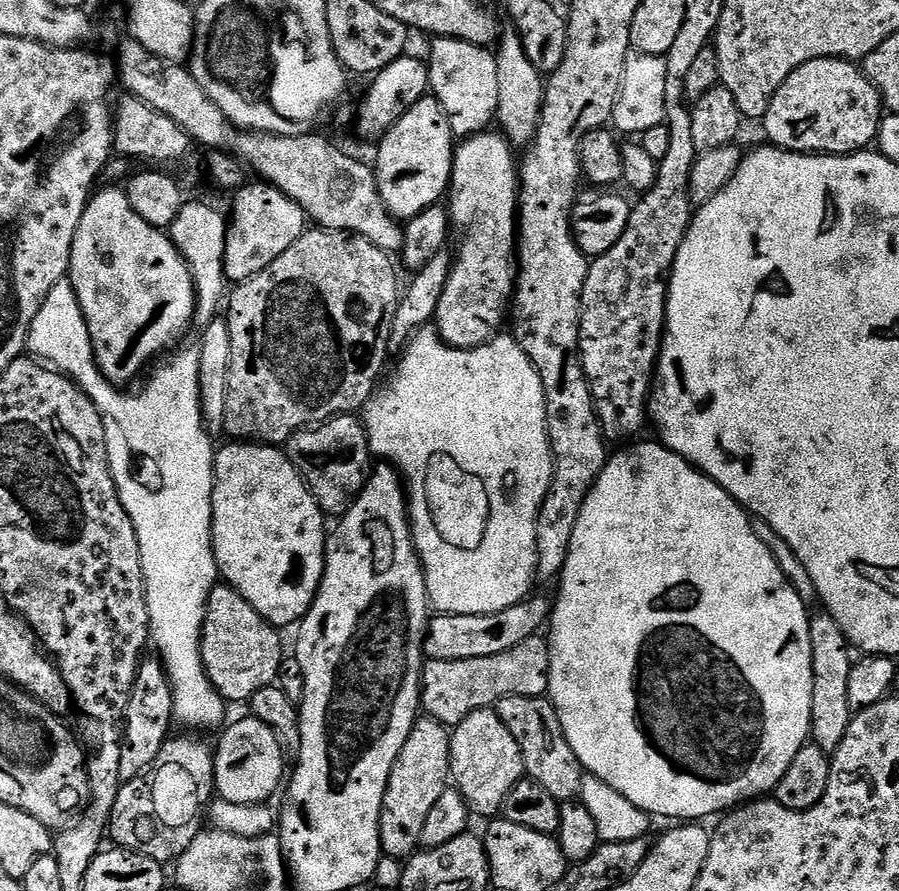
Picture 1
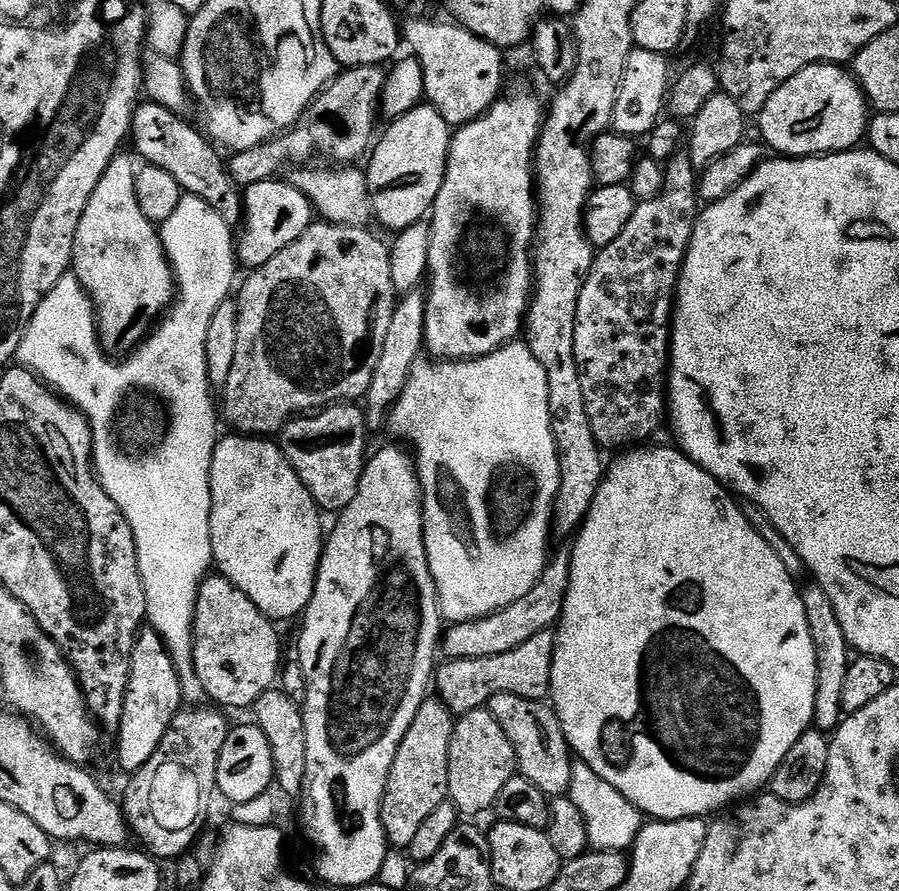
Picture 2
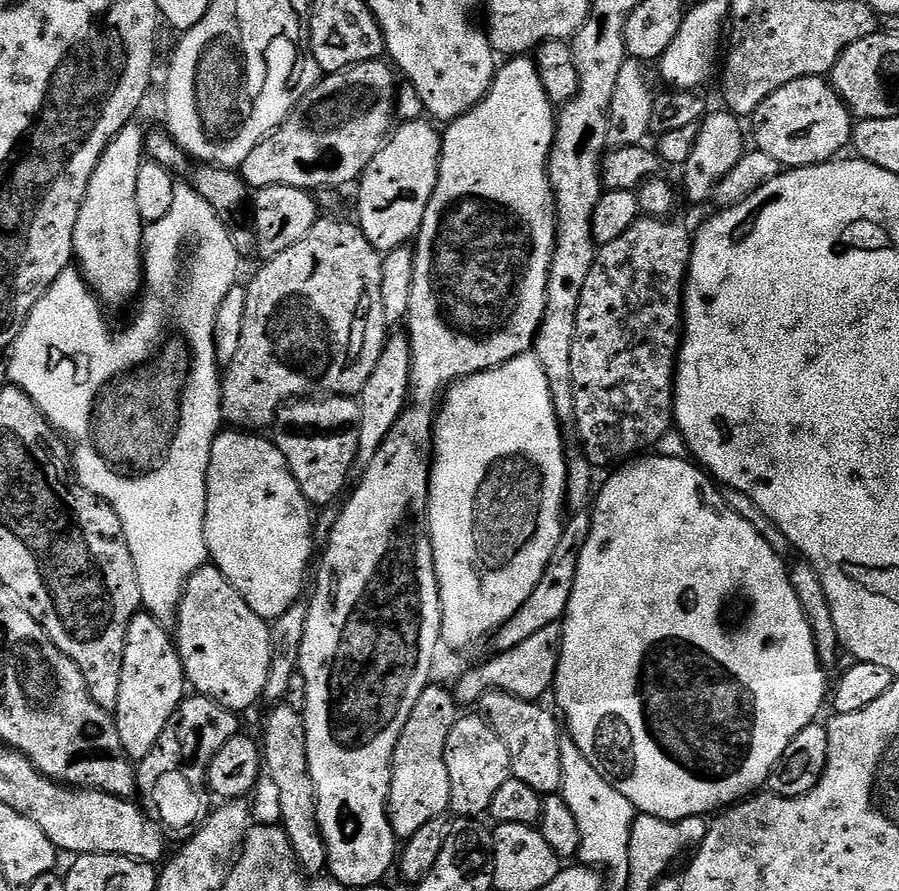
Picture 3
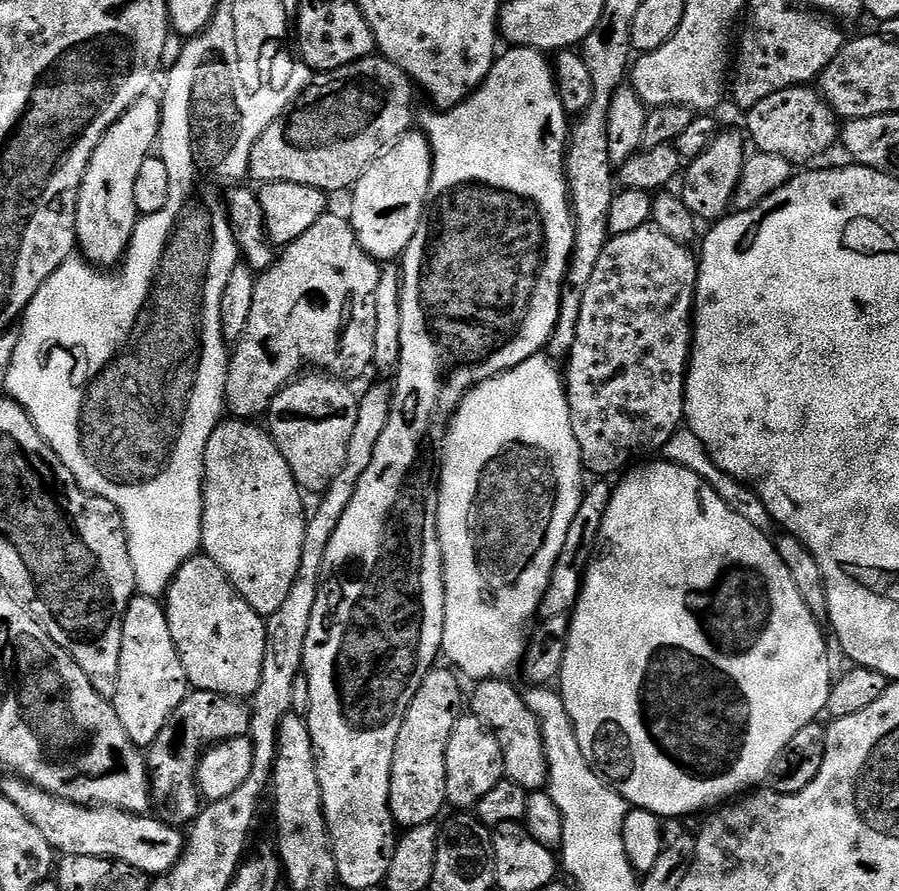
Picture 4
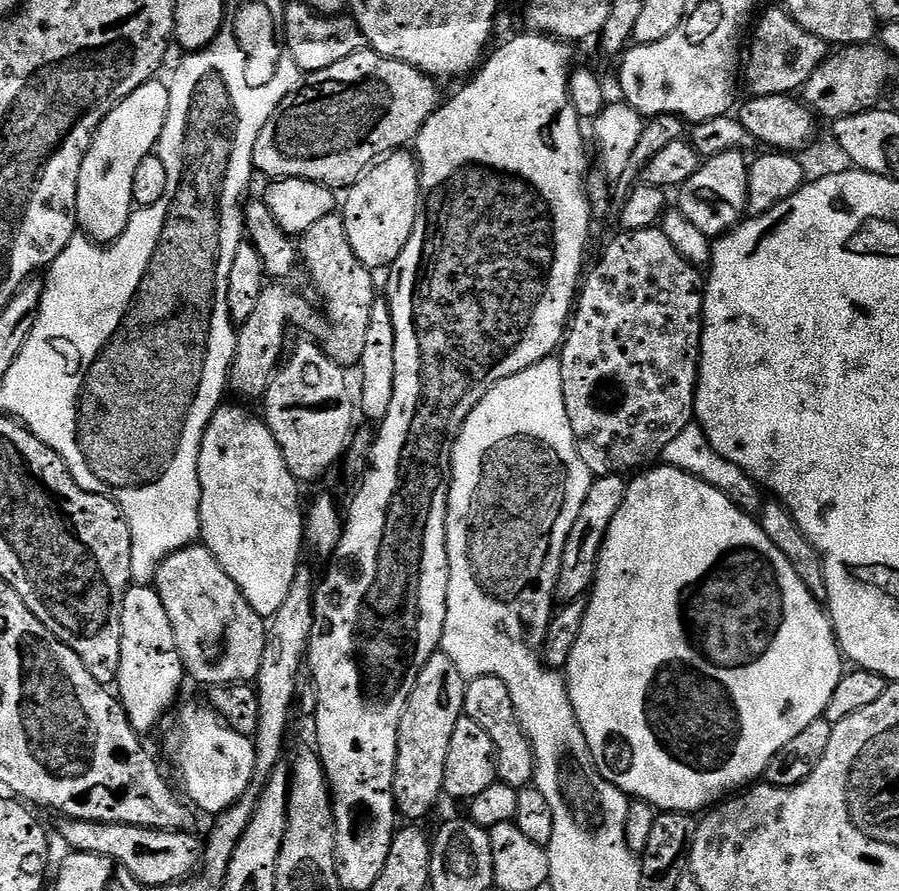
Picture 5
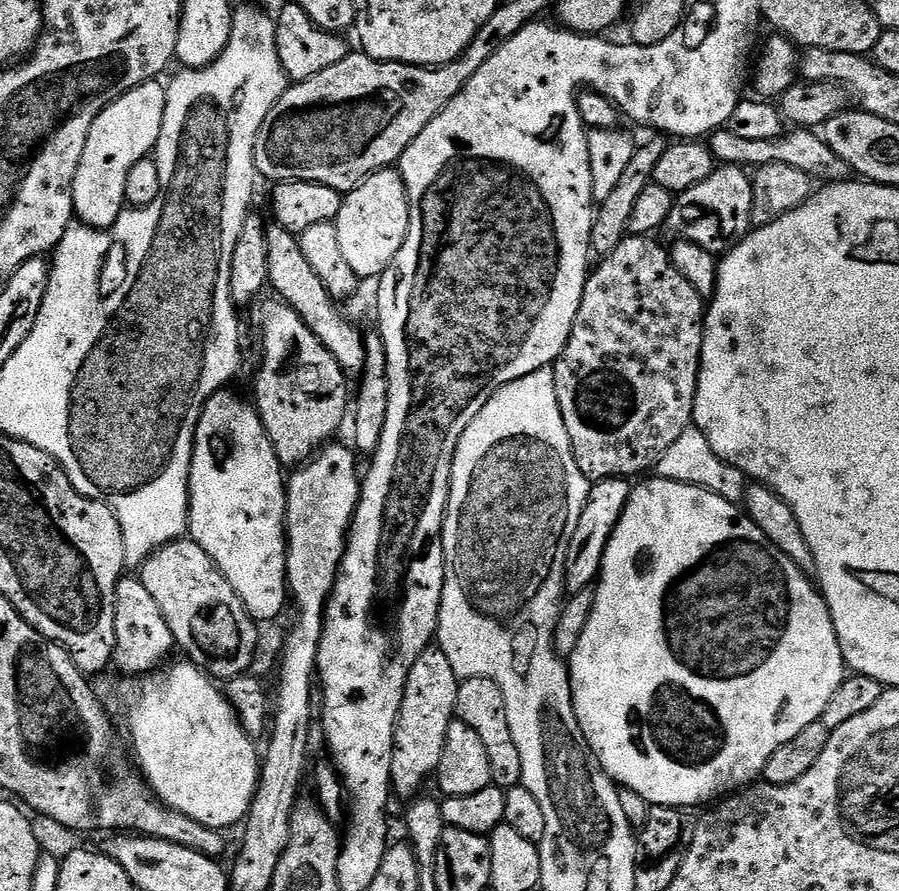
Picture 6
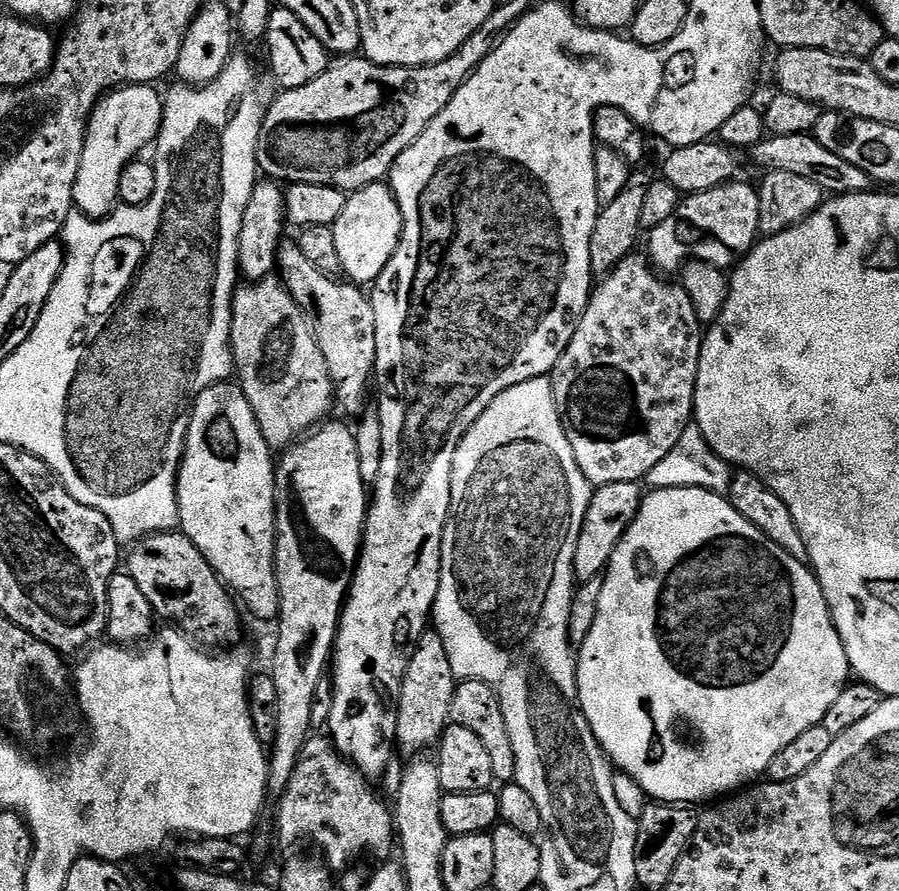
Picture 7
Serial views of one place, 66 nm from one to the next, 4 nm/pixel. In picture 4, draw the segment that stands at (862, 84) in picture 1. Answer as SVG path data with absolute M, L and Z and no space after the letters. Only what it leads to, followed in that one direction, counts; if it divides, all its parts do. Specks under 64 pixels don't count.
M812 86L778 90L778 94L770 94L770 98L762 98L762 102L747 109L746 116L747 135L751 143L753 140L757 144L755 147L759 151L778 154L793 162L812 160L838 140L838 117L819 91Z

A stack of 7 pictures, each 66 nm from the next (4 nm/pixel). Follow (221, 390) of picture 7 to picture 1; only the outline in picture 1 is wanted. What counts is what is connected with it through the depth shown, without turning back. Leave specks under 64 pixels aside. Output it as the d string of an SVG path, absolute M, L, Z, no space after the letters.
M228 442L216 453L216 481L212 491L212 549L217 573L260 617L277 630L299 625L310 610L324 577L326 513L312 497L287 455L279 447L255 442Z

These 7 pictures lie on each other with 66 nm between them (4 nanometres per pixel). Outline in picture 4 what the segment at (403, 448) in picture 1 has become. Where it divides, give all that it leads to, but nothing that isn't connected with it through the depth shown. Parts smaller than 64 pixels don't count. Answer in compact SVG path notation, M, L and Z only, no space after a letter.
M547 355L532 356L526 362L514 366L510 370L498 373L493 380L482 382L472 391L467 392L464 401L456 408L456 413L448 421L448 431L442 441L442 463L438 468L438 542L444 563L444 633L442 634L442 656L461 677L504 678L521 667L530 643L530 625L537 619L540 603L544 600L546 590L552 584L554 566L558 562L558 554L562 554L562 546L566 542L566 534L570 530L570 522L574 522L574 514L578 514L580 499L584 497L586 487L586 469L580 455L580 447L574 438L572 415L568 405L568 393L562 374L556 370L557 365Z

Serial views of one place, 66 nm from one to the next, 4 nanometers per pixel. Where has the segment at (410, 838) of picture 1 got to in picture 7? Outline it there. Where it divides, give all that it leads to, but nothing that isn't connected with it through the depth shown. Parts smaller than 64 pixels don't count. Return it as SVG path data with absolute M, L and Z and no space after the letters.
M435 630L423 632L419 642L411 649L400 696L396 699L395 743L399 751L401 748L404 752L420 754L423 748L431 749L439 745L440 735L450 723L450 706L457 683L454 670L450 670L450 658L446 654L444 639Z

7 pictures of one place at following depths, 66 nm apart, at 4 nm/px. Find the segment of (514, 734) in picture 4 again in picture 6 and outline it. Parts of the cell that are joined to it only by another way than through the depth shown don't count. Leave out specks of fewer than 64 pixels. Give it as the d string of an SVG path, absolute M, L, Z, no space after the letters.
M481 676L461 680L456 703L456 719L470 726L470 730L474 730L474 734L482 738L482 746L486 746L486 754L490 754L493 785L505 790L521 787L522 758L518 758L518 746L514 746L514 738L510 734L510 722L506 722L506 698L498 682Z

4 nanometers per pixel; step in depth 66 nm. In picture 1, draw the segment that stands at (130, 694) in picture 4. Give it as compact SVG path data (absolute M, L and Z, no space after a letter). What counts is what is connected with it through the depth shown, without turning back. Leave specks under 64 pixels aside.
M141 659L140 669L136 675L136 686L132 691L128 718L124 724L124 749L122 750L121 781L138 778L149 771L161 759L160 751L164 743L170 739L174 725L174 698L172 684L159 659Z

